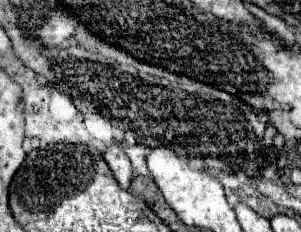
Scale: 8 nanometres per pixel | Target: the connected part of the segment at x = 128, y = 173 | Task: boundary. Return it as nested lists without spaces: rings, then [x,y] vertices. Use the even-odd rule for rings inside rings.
[[[114,144],[114,146],[110,146],[110,148],[106,150],[104,158],[106,158],[110,170],[114,172],[118,184],[120,184],[124,190],[128,190],[128,188],[130,188],[130,180],[134,178],[134,174],[132,174],[130,158],[126,156],[124,148],[122,148],[120,144]]]

